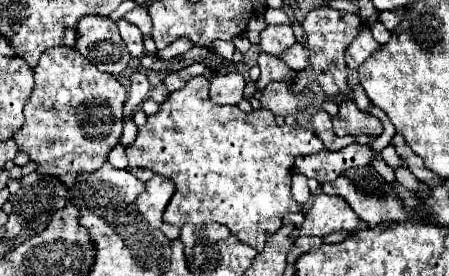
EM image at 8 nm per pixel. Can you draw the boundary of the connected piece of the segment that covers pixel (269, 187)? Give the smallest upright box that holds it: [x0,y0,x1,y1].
[126,76,324,252]

